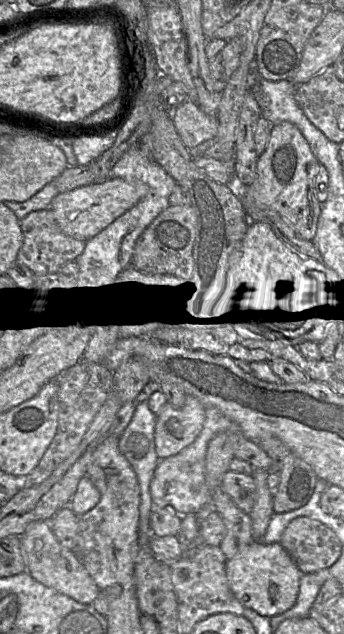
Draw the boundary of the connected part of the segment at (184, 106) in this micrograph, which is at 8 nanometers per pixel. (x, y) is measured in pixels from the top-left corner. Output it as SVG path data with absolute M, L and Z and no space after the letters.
M186 100L171 113L175 129L186 148L215 140L218 132L216 115L208 115L196 102Z

